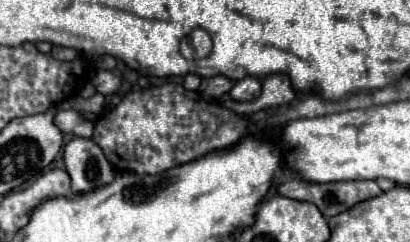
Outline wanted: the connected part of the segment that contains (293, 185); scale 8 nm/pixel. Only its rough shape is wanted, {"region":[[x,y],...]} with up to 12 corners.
{"region":[[290,179],[278,195],[314,203],[330,219],[376,197],[376,181],[304,183]]}

